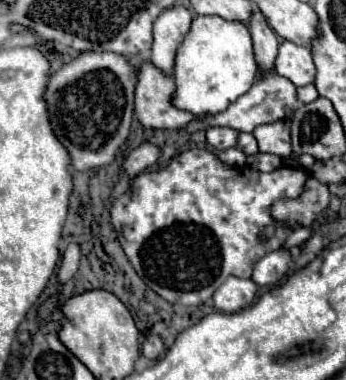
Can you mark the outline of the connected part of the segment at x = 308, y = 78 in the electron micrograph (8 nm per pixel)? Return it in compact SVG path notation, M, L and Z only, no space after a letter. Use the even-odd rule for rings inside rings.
M283 41L279 45L275 71L287 77L289 81L293 81L297 87L303 87L315 81L315 65L313 65L311 51L291 41Z

